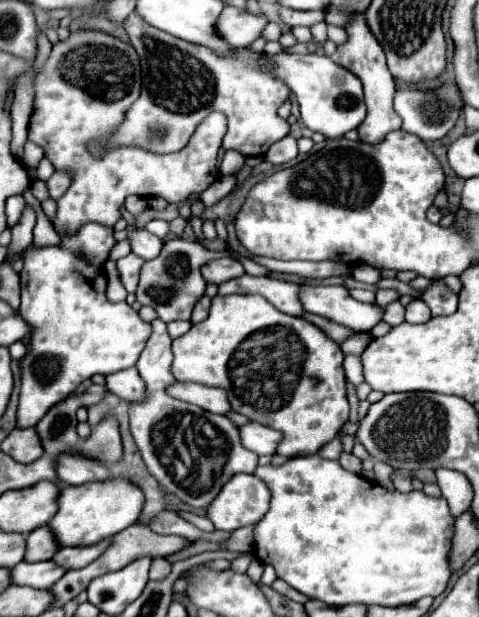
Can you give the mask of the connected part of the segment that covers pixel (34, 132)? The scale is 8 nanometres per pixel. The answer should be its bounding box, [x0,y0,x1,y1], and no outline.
[29,32,227,230]

